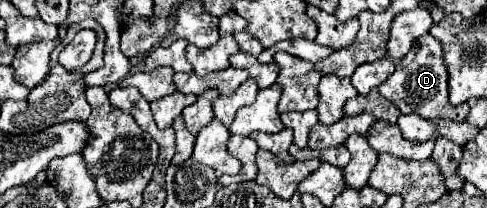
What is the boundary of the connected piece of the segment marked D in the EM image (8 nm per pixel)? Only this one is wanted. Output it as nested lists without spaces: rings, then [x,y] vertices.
[[[424,34],[414,42],[410,52],[398,62],[396,72],[378,86],[378,92],[402,114],[418,114],[426,120],[448,118],[454,122],[464,122],[468,114],[468,104],[452,106],[448,102],[448,70],[444,66],[444,50],[440,40],[432,38],[432,34]]]

